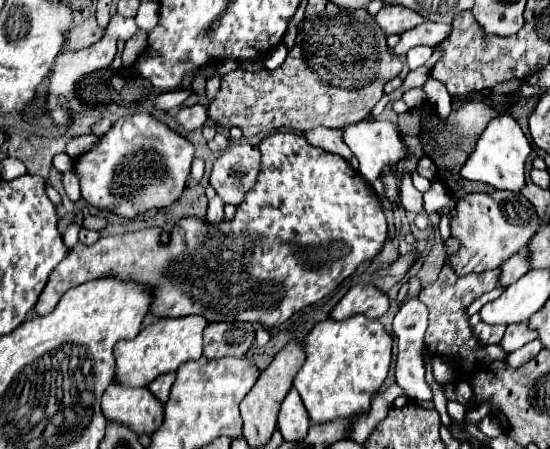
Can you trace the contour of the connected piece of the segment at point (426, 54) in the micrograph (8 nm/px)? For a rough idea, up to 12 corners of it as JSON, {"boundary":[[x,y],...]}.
{"boundary":[[415,46],[407,52],[409,68],[423,66],[431,58],[433,48]]}

